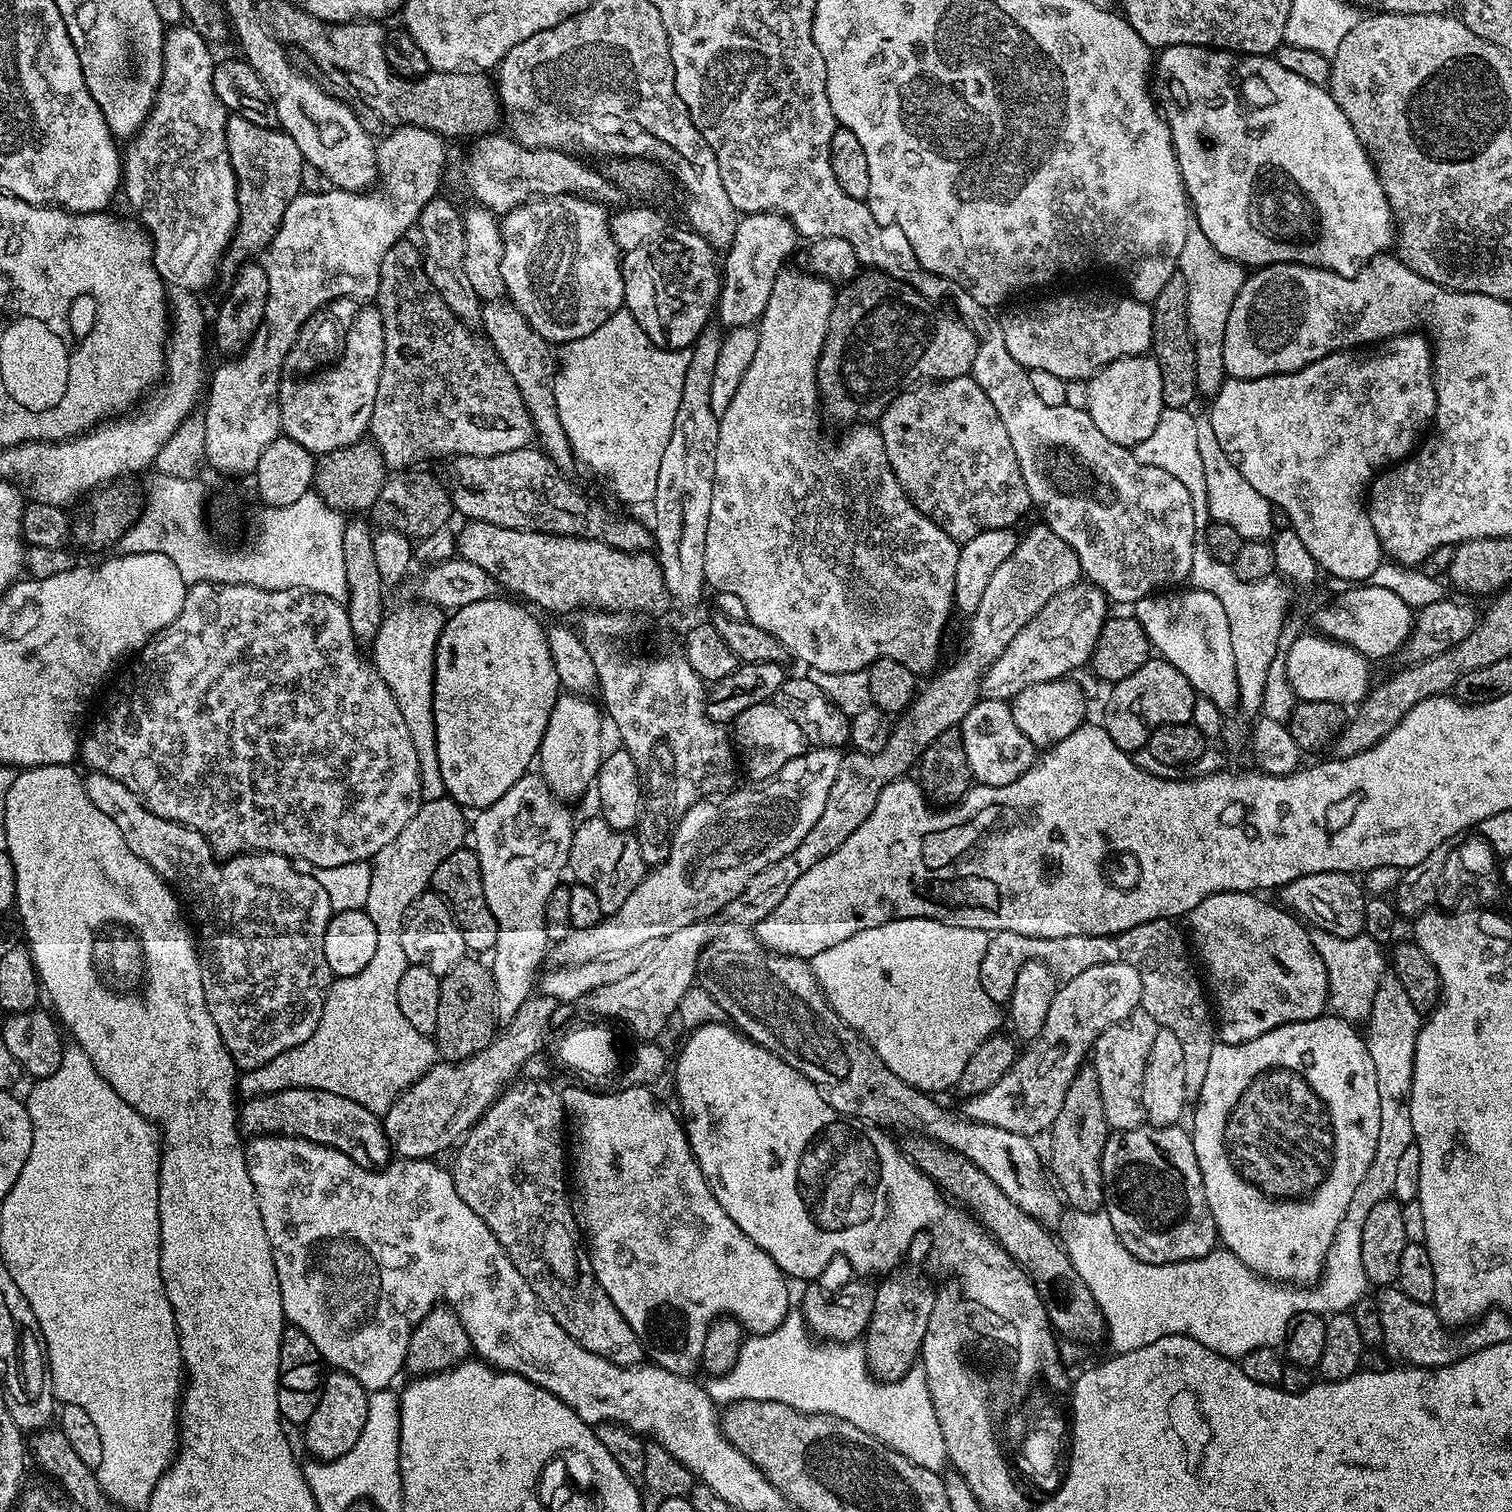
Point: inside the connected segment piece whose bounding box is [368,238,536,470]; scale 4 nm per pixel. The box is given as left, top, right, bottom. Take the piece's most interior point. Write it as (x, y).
(443, 392)

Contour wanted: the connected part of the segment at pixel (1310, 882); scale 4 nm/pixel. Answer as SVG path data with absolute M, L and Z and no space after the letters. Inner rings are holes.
M1346 872L1306 874L1279 889L1283 907L1291 910L1305 925L1334 934L1338 938L1354 938L1365 931L1366 892L1355 875Z

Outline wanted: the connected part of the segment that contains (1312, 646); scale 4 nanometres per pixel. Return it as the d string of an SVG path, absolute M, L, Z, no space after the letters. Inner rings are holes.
M1300 636L1292 645L1287 645L1283 655L1286 674L1293 694L1297 701L1313 700L1314 702L1334 702L1341 706L1359 705L1368 695L1368 668L1370 662L1358 650L1348 644L1340 644L1337 640L1330 640L1326 636Z

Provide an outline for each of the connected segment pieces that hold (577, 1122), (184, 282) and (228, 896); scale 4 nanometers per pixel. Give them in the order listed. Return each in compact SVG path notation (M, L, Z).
M584 1086L563 1089L564 1110L567 1119L576 1127L576 1165L570 1168L570 1203L576 1214L576 1222L580 1225L580 1231L586 1237L588 1257L592 1260L592 1269L610 1302L618 1306L622 1318L630 1322L634 1334L638 1334L641 1340L647 1344L646 1352L651 1363L659 1368L670 1370L679 1376L691 1377L695 1368L701 1367L702 1346L706 1343L706 1330L715 1322L718 1316L733 1316L745 1330L752 1334L772 1332L787 1318L790 1305L788 1305L788 1284L780 1267L742 1230L738 1230L738 1222L718 1206L718 1198L710 1190L694 1154L690 1150L688 1136L684 1132L681 1117L675 1111L663 1108L656 1101L656 1096L644 1086L624 1086L619 1090L589 1090Z
M172 26L164 34L164 76L160 79L160 87L156 93L156 102L152 113L144 121L134 139L131 141L132 149L126 152L122 160L122 194L128 198L128 204L140 215L139 223L152 241L152 261L158 270L158 274L164 280L165 285L172 288L181 288L191 292L203 293L203 288L208 288L212 283L217 283L220 259L228 249L228 243L232 241L233 234L240 221L238 210L238 194L236 193L236 175L230 166L230 154L226 150L226 122L229 118L228 109L222 106L222 102L214 94L214 70L216 64L212 60L213 50L207 40L195 31L191 26Z
M89 771L84 776L84 789L90 798L90 802L94 802L94 806L98 806L98 810L102 810L102 814L106 814L106 818L110 818L110 822L114 822L114 826L118 826L118 830L122 830L122 838L126 838L126 846L130 846L130 850L134 850L134 854L138 854L138 858L145 860L168 885L178 890L179 895L185 901L188 899L192 903L192 912L196 915L197 925L195 924L195 927L198 929L198 955L200 957L202 990L206 998L206 1006L210 1010L210 1018L214 1018L214 1026L218 1026L218 1034L222 1038L226 1050L232 1055L232 1060L237 1069L257 1068L266 1062L270 1062L270 1058L278 1058L278 1054L306 1042L306 1038L310 1038L310 1034L314 1034L314 1030L322 1018L324 999L334 979L323 950L323 939L326 936L327 924L331 922L333 910L326 890L322 886L318 886L315 876L298 874L295 863L289 857L279 856L276 852L241 854L221 862L210 851L206 838L202 834L198 834L195 828L188 828L184 824L166 818L158 818L158 814L150 811L129 788L122 786L122 782L118 782L101 772Z

